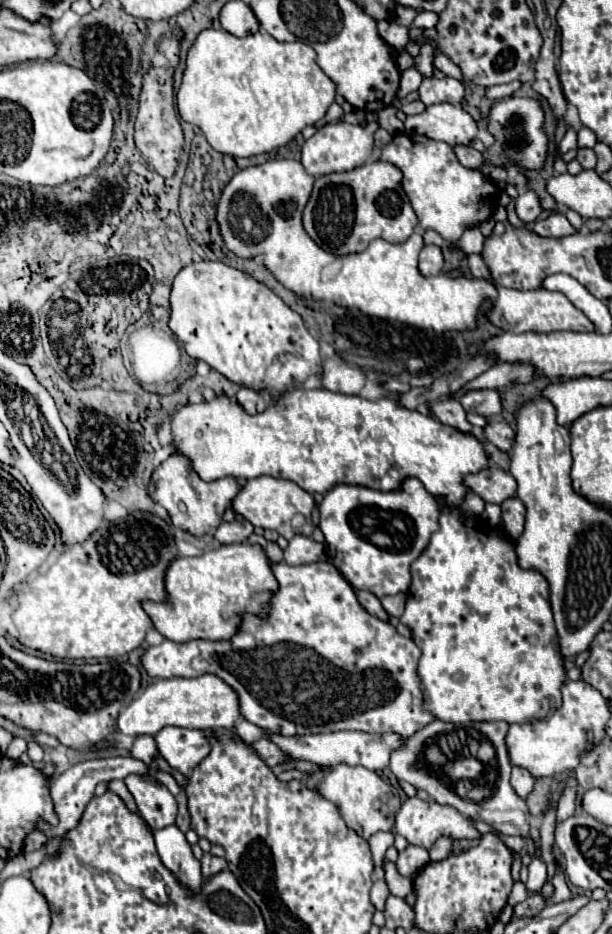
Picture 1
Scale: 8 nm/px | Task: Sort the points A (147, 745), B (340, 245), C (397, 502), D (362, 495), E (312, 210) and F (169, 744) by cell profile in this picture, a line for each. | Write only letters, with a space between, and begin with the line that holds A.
A
B E
C D
F

